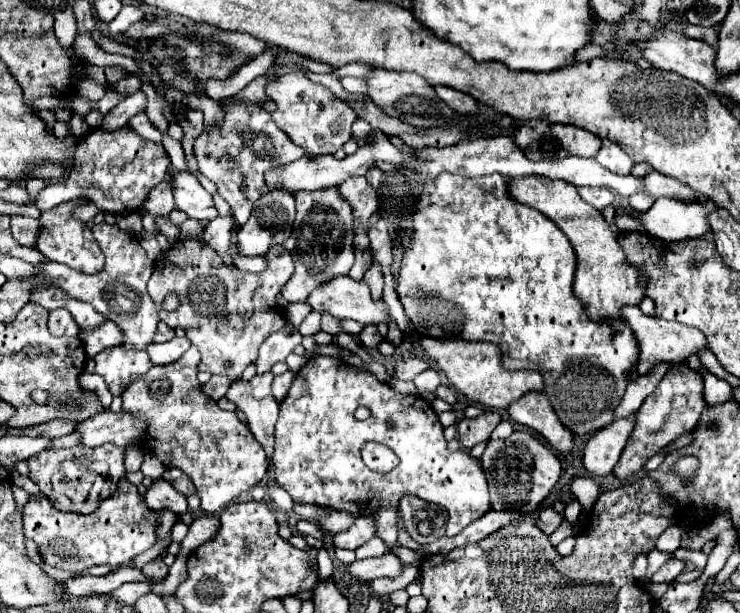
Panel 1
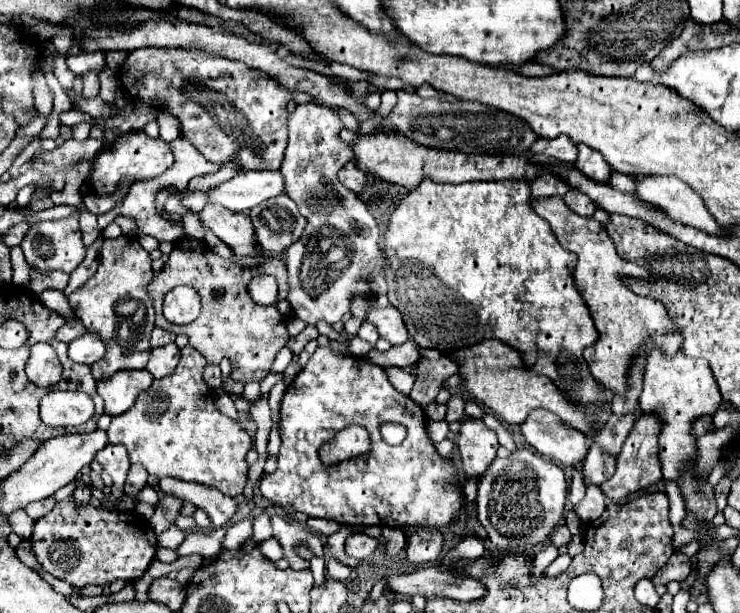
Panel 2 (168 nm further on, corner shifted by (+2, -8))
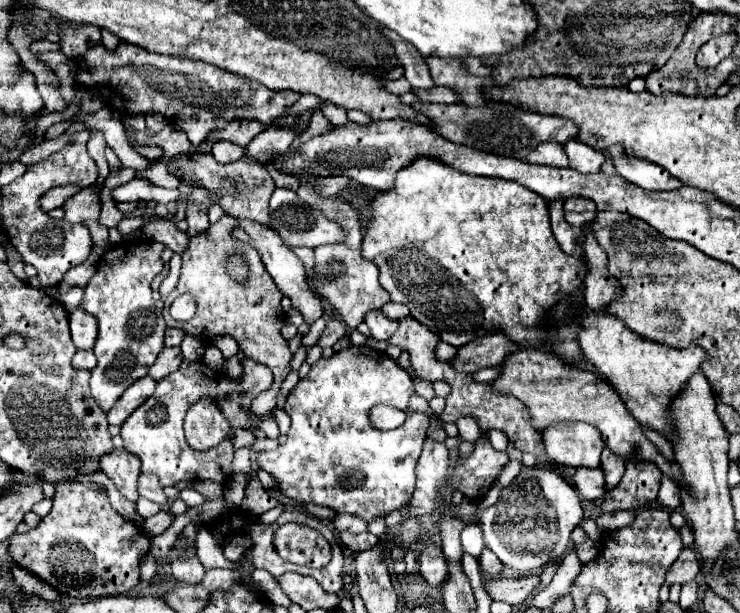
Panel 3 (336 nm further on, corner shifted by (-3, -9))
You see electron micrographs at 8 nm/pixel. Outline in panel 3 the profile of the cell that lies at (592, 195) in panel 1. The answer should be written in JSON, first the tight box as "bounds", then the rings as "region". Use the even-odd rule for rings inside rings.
{"bounds":[564,198,596,212],"region":[[[568,198],[564,200],[564,210],[566,212],[594,212],[596,204],[588,198]]]}

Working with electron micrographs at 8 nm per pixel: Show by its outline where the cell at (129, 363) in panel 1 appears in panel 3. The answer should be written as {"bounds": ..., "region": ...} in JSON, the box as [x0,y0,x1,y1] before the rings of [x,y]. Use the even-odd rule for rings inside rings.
{"bounds":[108,376,156,426],"region":[[[144,376],[140,380],[136,380],[126,392],[124,396],[116,402],[116,408],[112,408],[112,412],[108,412],[108,424],[112,426],[122,426],[124,420],[142,404],[146,402],[152,392],[156,388],[156,382],[150,376]]]}

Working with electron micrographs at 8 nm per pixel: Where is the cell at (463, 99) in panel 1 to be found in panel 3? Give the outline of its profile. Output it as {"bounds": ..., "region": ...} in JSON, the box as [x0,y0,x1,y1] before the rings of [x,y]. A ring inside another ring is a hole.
{"bounds":[384,28,434,90],"region":[[[384,28],[384,36],[392,42],[396,56],[400,60],[400,66],[404,68],[404,76],[412,84],[412,88],[416,88],[416,90],[432,88],[434,84],[428,74],[428,64],[416,52],[416,48],[412,48],[412,44],[408,44],[406,40],[400,40],[400,36],[396,36],[396,32],[388,32],[388,28]]]}

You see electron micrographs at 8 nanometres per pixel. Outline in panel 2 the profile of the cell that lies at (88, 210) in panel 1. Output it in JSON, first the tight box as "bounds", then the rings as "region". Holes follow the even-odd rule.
{"bounds":[97,177,185,243],"region":[[[157,177],[135,181],[119,207],[97,216],[99,228],[103,230],[119,215],[129,215],[137,219],[137,235],[151,235],[159,241],[171,241],[171,243],[181,239],[185,231],[179,225],[173,227],[171,223],[161,219],[155,209],[155,195],[159,193],[159,189],[163,189],[155,181]]]}

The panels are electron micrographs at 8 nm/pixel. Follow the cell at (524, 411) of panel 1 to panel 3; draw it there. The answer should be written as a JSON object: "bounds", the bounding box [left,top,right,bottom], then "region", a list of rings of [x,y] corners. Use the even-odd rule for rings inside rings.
{"bounds":[542,422,604,468],"region":[[[584,422],[554,424],[548,432],[542,432],[548,458],[562,466],[574,468],[598,468],[604,440],[596,428]]]}

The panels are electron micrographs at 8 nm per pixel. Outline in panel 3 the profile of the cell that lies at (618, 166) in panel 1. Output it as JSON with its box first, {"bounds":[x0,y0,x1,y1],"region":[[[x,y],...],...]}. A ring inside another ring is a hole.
{"bounds":[564,142,606,174],"region":[[[566,142],[564,146],[564,152],[570,160],[570,168],[582,172],[582,174],[592,174],[592,172],[600,172],[600,166],[602,162],[606,160],[606,156],[582,142]]]}

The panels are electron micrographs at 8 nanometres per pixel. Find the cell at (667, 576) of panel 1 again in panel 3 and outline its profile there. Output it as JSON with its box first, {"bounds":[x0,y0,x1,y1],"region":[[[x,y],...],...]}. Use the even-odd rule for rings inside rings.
{"bounds":[666,548,700,584],"region":[[[684,548],[678,560],[668,568],[666,582],[668,584],[686,584],[696,578],[700,572],[700,558],[692,548]]]}

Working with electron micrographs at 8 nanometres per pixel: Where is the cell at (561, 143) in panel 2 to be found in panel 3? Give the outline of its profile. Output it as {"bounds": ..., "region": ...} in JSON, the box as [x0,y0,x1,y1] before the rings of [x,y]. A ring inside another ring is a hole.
{"bounds":[526,142,568,166],"region":[[[542,142],[538,148],[534,148],[528,156],[526,162],[530,164],[544,164],[544,166],[568,166],[568,158],[564,156],[562,144],[556,142]]]}

